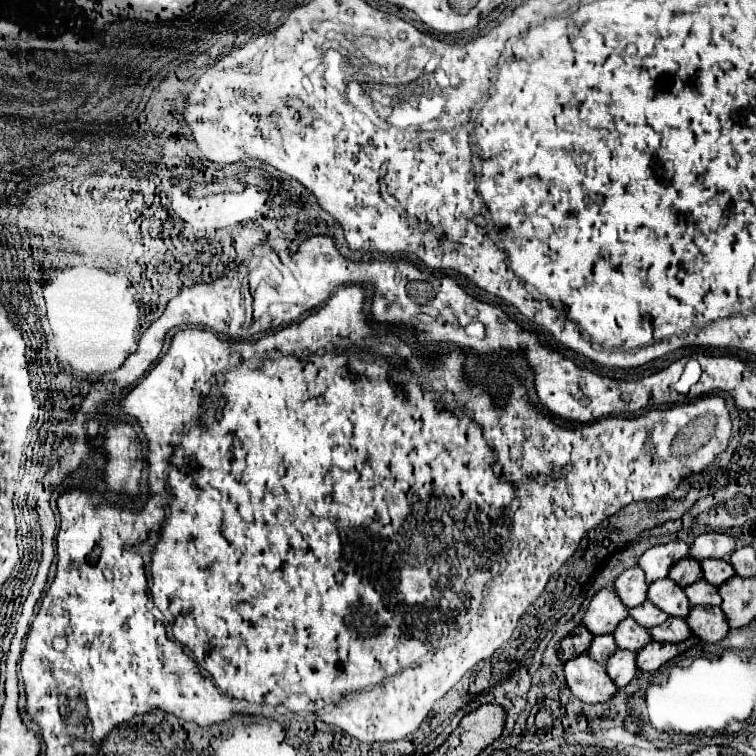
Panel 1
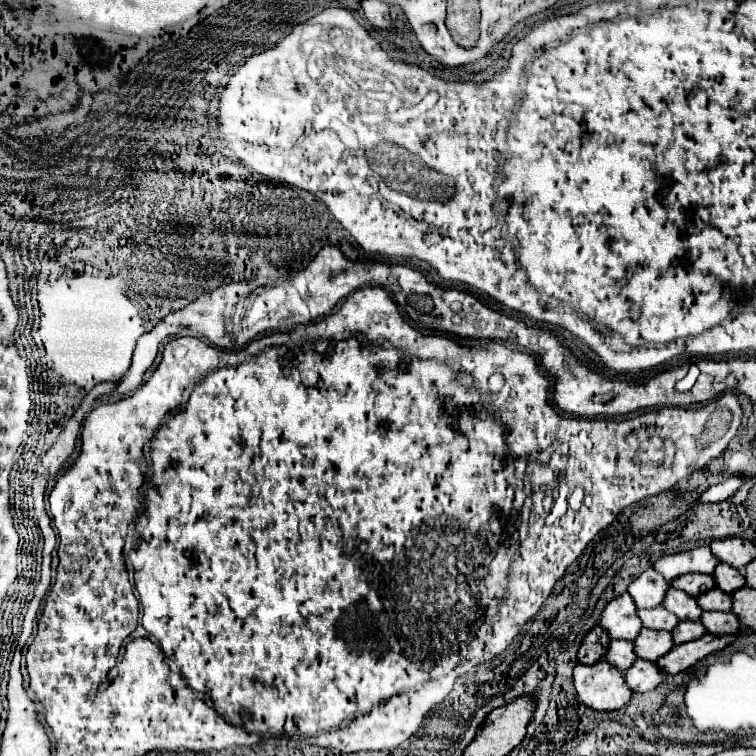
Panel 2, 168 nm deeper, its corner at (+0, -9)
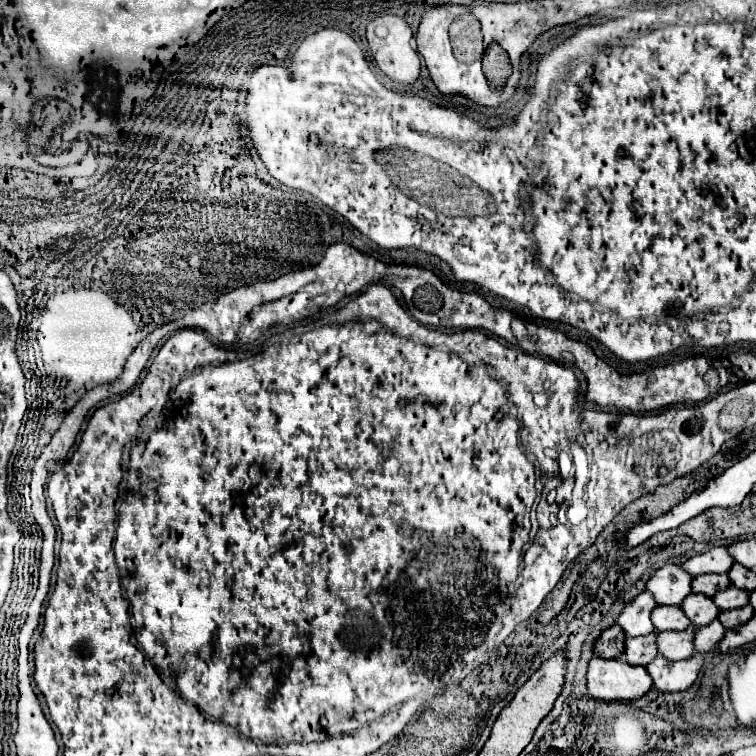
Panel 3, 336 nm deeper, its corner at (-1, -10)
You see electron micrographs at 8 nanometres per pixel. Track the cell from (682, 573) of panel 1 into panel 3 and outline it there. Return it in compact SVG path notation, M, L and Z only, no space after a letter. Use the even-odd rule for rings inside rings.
M698 575L692 581L692 593L704 593L706 597L714 597L726 587L730 587L728 575Z

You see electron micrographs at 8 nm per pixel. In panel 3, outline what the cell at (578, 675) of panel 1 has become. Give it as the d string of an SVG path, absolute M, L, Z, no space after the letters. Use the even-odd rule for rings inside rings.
M594 657L588 665L588 691L594 699L602 701L630 701L638 699L652 689L652 679L642 665L630 665L626 659Z

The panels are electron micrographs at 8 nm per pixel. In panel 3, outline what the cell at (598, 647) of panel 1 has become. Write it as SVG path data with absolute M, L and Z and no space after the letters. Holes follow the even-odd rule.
M654 631L646 637L628 637L626 651L622 657L628 659L628 663L632 665L648 665L658 655L660 651L656 647L656 631Z

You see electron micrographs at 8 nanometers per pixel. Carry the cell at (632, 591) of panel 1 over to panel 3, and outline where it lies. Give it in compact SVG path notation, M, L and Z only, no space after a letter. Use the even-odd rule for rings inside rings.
M664 565L650 577L646 589L658 605L680 605L692 593L692 579L680 565Z

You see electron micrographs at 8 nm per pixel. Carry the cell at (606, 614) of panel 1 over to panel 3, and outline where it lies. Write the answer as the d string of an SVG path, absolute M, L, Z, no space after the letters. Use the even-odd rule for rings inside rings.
M650 591L640 593L630 605L624 607L622 615L618 617L618 625L624 629L628 637L638 637L638 635L648 635L654 631L654 625L650 621L650 613L656 607L656 599Z

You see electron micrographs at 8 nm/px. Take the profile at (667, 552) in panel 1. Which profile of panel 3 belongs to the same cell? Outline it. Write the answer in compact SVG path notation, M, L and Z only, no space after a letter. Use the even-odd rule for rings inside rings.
M712 547L706 553L694 555L684 563L684 571L696 575L704 573L728 573L730 567L734 565L734 557L728 553L726 547Z

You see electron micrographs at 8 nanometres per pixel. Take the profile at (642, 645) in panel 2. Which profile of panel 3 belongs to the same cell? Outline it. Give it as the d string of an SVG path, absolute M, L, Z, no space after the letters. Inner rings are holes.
M688 627L684 631L664 631L658 633L658 649L670 661L690 659L694 655L694 631L696 627Z

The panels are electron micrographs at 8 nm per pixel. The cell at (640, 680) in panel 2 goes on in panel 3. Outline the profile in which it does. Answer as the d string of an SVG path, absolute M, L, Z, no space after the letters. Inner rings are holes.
M696 653L692 655L692 659L682 661L668 661L664 657L656 657L650 665L646 665L646 669L658 691L684 691L696 681L702 665L704 655Z

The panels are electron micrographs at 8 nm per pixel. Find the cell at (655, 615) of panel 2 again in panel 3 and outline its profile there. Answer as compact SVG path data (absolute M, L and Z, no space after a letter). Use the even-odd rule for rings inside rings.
M658 605L656 611L652 611L652 623L656 631L682 631L690 627L690 621L686 619L684 611L674 605Z

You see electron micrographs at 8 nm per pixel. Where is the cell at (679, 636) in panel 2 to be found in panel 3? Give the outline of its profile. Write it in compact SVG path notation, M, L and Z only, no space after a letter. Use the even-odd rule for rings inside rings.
M718 619L708 627L696 627L696 651L698 653L714 653L718 643L722 641L726 629Z

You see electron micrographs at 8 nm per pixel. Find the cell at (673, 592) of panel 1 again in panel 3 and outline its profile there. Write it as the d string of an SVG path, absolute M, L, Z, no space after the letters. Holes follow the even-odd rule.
M694 593L688 595L688 599L684 599L682 609L684 609L686 617L688 617L696 627L704 627L704 625L712 623L712 621L720 615L718 605L716 605L710 597L694 595Z

